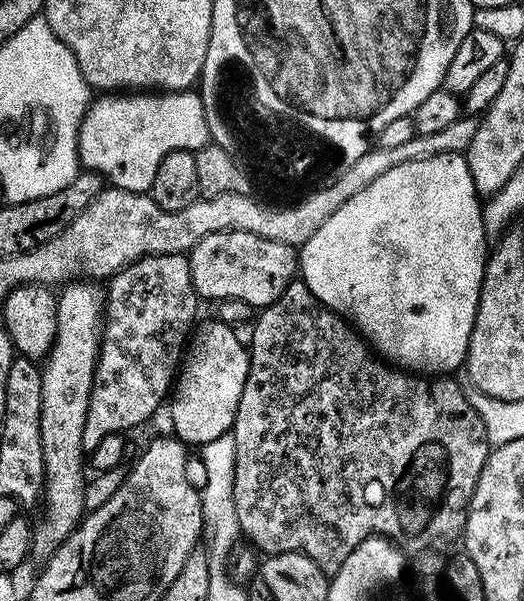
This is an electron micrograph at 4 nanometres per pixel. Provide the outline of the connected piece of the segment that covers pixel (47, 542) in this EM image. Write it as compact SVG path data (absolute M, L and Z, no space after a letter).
M68 282L59 289L58 299L56 301L56 337L52 343L52 348L42 364L40 378L42 380L42 414L40 415L40 437L42 438L42 462L44 463L44 486L42 489L42 501L44 500L44 513L40 516L40 521L35 521L32 530L32 552L38 554L41 552L44 558L47 558L60 547L60 543L70 535L71 532L80 525L80 521L86 515L86 509L83 502L83 494L86 483L84 476L84 464L86 468L86 444L84 448L84 427L88 424L88 403L92 400L92 383L98 379L96 371L96 360L100 356L100 338L102 335L102 309L106 299L101 285L96 282Z

